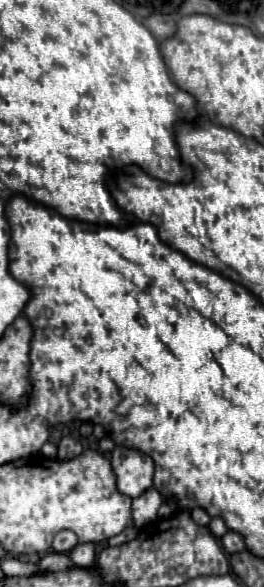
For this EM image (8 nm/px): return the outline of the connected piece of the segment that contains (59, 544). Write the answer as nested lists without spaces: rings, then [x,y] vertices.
[[[61,530],[53,540],[53,550],[55,552],[69,552],[75,546],[77,546],[77,534],[71,532],[71,530]]]

